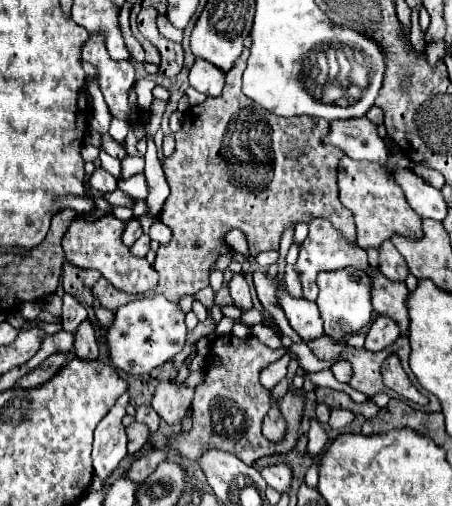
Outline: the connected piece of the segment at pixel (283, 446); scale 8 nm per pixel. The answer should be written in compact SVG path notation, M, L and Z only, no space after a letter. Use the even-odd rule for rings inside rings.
M230 334L212 340L208 364L204 366L204 382L194 388L194 400L192 400L194 428L186 434L176 436L170 434L166 448L180 452L180 456L184 456L190 462L198 462L198 458L206 454L206 450L222 450L234 454L238 460L246 464L252 464L260 456L288 452L290 448L294 448L302 408L280 408L288 426L284 440L270 442L262 434L262 420L270 410L270 392L260 384L258 374L268 364L280 360L286 352L288 352L286 348L272 350L254 336L240 340ZM216 358L220 360L220 364L214 364Z

